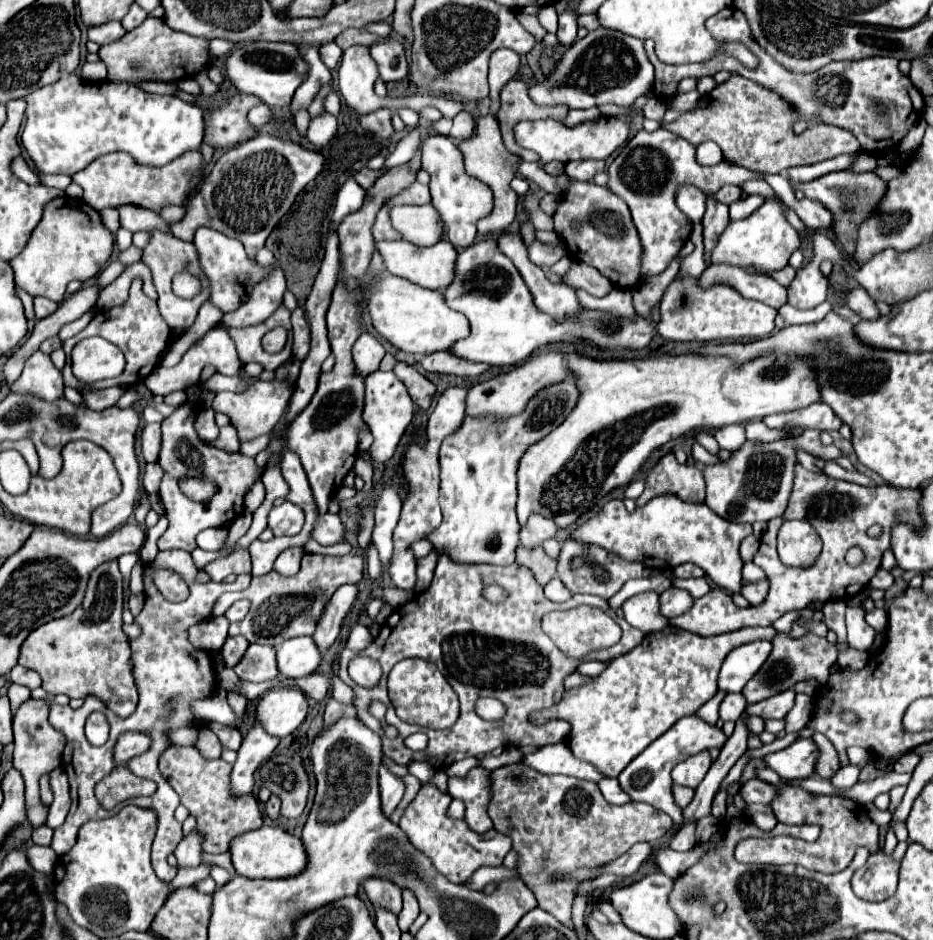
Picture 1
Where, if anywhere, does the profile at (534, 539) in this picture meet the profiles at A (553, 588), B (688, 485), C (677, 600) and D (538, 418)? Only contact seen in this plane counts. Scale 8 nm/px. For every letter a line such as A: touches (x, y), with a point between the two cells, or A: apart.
A: apart
B: apart
C: apart
D: touches (519, 535)

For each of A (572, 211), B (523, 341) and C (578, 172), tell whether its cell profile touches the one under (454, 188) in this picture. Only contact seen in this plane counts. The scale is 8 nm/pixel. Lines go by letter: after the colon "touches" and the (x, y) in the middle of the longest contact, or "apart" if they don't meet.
A: apart
B: touches (469, 245)
C: apart

